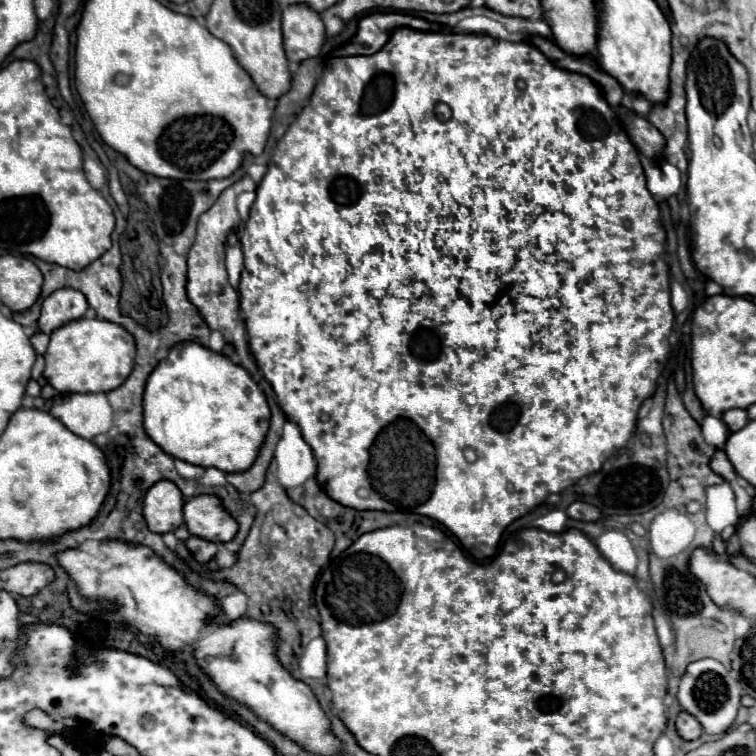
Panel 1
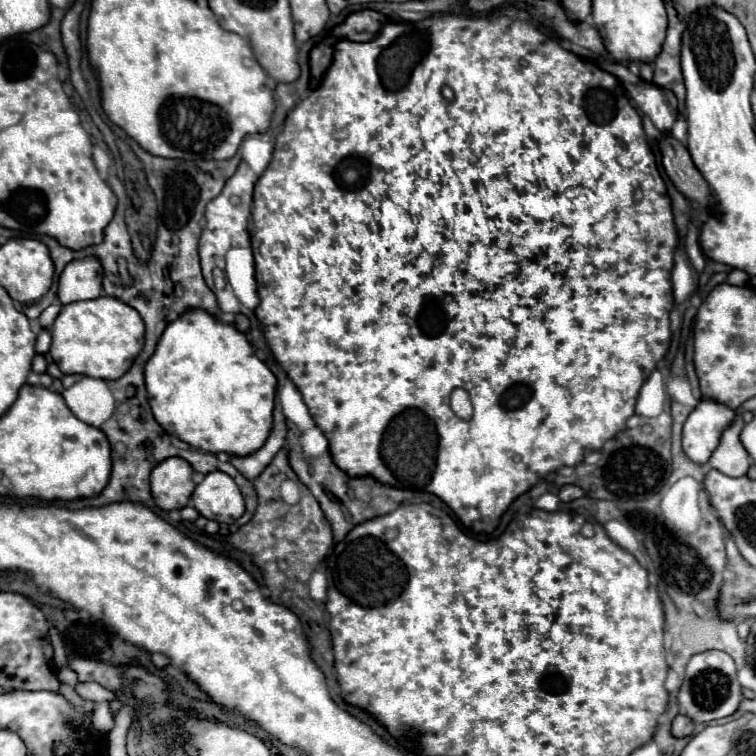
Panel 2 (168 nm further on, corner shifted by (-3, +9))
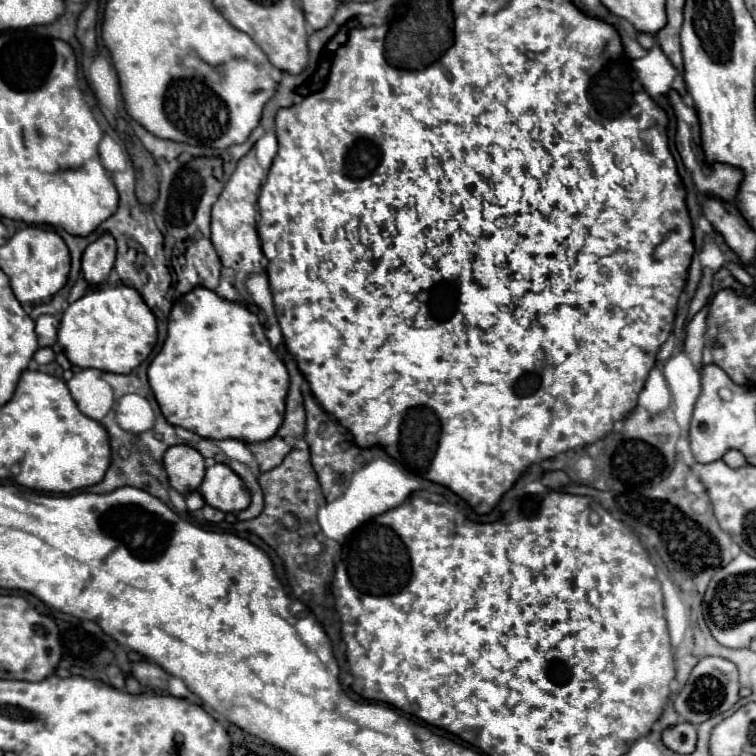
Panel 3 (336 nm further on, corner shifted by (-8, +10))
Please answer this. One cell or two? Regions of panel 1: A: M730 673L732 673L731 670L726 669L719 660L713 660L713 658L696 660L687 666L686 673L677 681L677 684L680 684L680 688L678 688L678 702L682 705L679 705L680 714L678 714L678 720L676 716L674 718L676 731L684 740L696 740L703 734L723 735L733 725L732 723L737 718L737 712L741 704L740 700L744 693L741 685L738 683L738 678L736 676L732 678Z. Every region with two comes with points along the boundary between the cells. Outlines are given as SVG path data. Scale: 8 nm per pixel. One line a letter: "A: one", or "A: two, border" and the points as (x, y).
A: two, border (680, 708), (685, 709), (701, 725), (704, 733)

